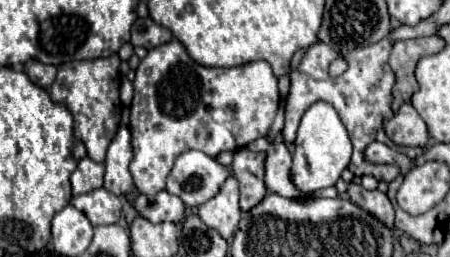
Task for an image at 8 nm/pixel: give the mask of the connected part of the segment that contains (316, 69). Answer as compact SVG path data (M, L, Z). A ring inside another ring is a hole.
M383 37L379 43L373 43L371 47L361 47L361 49L353 49L349 53L343 55L343 59L347 61L347 71L339 77L331 77L329 75L329 63L335 61L339 57L337 51L333 51L331 47L327 47L325 43L315 43L311 45L301 63L289 73L291 77L291 85L289 85L289 95L285 101L285 129L283 129L283 137L285 141L293 143L295 141L295 133L299 127L299 119L303 117L303 111L307 111L307 107L311 107L315 101L327 101L335 107L335 111L339 113L343 125L349 131L349 137L353 141L353 157L349 163L349 171L353 175L373 175L377 181L385 181L391 183L400 174L400 169L395 165L374 165L367 163L363 157L365 147L371 141L381 141L393 149L401 149L403 155L407 157L419 157L423 153L423 149L419 147L397 147L383 129L383 121L389 119L393 115L391 111L391 89L395 85L395 73L389 67L389 53L391 53L391 39Z

